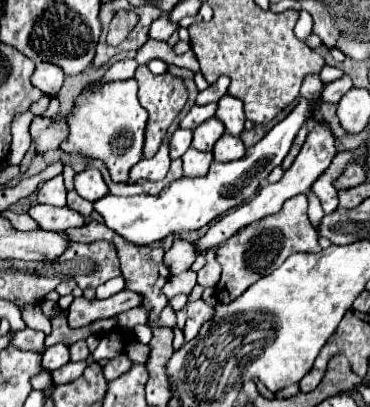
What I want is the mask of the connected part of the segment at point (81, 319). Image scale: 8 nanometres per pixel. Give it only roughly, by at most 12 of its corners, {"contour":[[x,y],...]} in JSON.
{"contour":[[122,290],[106,300],[74,298],[68,310],[72,328],[114,318],[136,308],[142,298]]}

